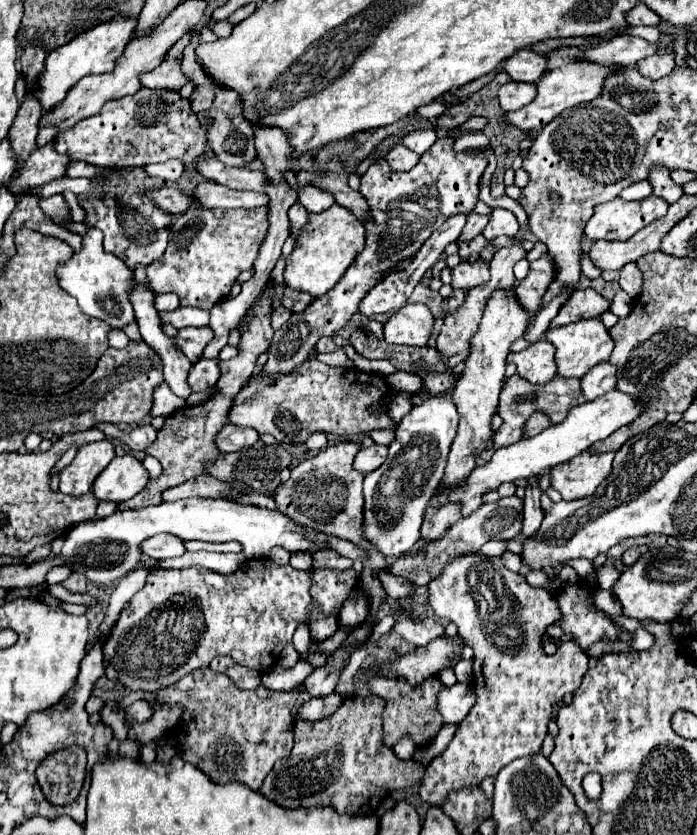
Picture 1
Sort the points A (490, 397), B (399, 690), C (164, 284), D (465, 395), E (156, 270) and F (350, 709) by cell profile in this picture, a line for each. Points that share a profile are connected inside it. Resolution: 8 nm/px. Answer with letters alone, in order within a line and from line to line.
A D
B
C E
F

